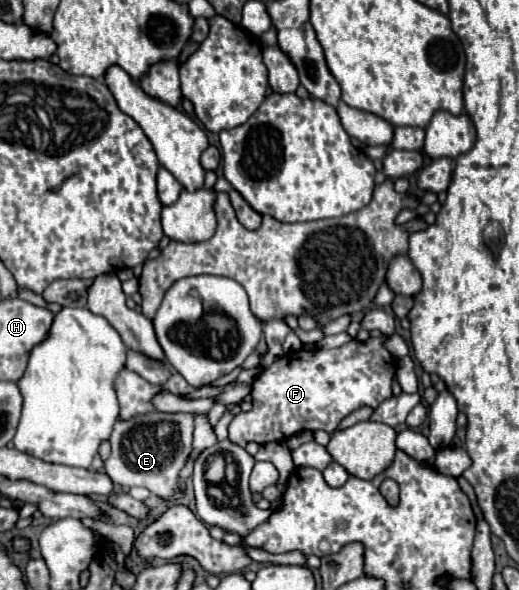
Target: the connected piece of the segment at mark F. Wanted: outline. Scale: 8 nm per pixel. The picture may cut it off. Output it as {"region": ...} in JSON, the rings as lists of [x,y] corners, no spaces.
{"region":[[[385,335],[369,337],[367,341],[351,339],[337,349],[309,349],[283,355],[253,381],[253,407],[233,417],[229,423],[229,441],[247,447],[247,443],[265,445],[285,441],[307,429],[333,433],[337,423],[355,409],[377,409],[379,403],[391,397],[395,377],[395,361],[385,341]]]}

